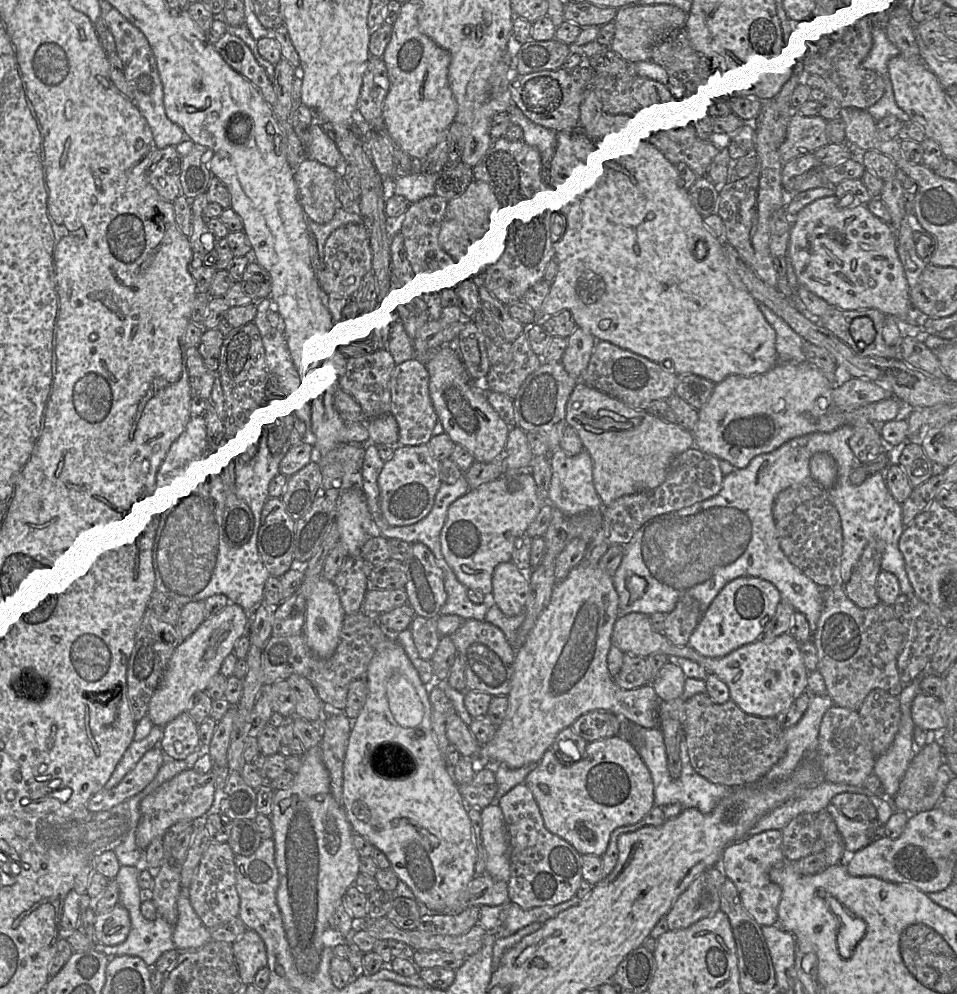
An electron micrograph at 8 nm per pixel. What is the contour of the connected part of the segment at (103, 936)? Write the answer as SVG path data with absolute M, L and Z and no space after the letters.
M121 904L112 910L95 917L94 931L96 942L114 946L123 943L130 932L131 919L128 910Z

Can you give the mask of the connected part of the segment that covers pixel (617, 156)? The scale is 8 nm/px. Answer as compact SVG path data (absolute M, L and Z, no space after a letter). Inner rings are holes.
M605 124L600 136L587 137L581 131L570 142L559 143L555 167L546 178L546 195L564 218L562 233L554 238L553 257L556 273L549 283L549 292L537 311L537 322L542 317L567 310L577 327L593 335L596 340L608 341L660 364L666 371L695 374L717 384L731 375L752 376L768 372L778 363L776 332L760 311L758 302L748 291L739 275L731 267L723 250L723 240L717 238L704 224L703 215L696 208L686 187L679 180L675 160L664 153L651 139L635 130ZM702 240L707 245L702 258L695 255L695 245Z

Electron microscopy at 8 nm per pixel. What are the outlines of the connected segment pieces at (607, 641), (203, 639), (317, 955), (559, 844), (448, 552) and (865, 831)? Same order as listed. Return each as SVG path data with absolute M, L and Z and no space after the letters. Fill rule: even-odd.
M584 559L575 566L568 576L554 586L552 596L548 605L543 609L538 617L535 625L528 633L525 642L515 649L515 660L513 664L513 674L511 678L510 691L507 695L508 707L502 723L496 728L496 733L493 739L482 745L481 760L483 763L478 765L505 765L510 769L517 769L528 765L537 765L542 759L546 750L550 749L557 734L567 728L583 714L595 710L609 711L621 719L627 720L630 723L640 725L643 728L659 727L659 706L661 700L657 696L652 685L644 685L631 690L624 690L615 684L613 677L610 675L607 666L607 657L612 645L612 633L614 624L619 617L619 597L613 583L613 577L608 575L599 565L590 564Z
M228 603L219 613L205 619L176 647L159 687L149 703L147 715L154 726L166 726L188 710L195 694L206 691L211 679L220 673L224 659L233 652L237 640L248 634L249 623L250 615L241 606Z
M320 744L305 751L302 765L295 774L292 786L274 792L270 819L275 845L275 863L279 874L277 904L296 969L306 977L313 977L317 973L324 949L322 935L328 928L334 928L333 913L360 873L360 856L352 841L353 829L343 806L331 793L330 775L322 760Z
M522 783L497 799L508 833L510 877L507 882L509 901L523 909L555 906L570 900L582 880L581 854L564 839L544 826L533 794Z
M522 472L516 477L516 481L520 484L520 489L516 491L509 490L508 481L504 477L467 491L450 504L440 534L442 554L458 581L467 588L482 592L487 606L494 603L492 601L494 568L502 562L512 560L516 539L526 534L528 526L542 508L531 472ZM463 565L468 566L471 572L464 572Z
M828 804L825 809L835 821L844 840L846 851L849 853L855 853L866 847L881 835L883 826L880 826L878 822L863 822L849 819L832 804Z

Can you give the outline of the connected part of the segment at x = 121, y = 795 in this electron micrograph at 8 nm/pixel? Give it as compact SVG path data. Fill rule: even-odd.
M160 747L148 751L121 782L110 790L106 790L102 801L97 805L92 798L89 810L93 812L107 811L127 799L137 795L149 785L165 761L165 754Z

